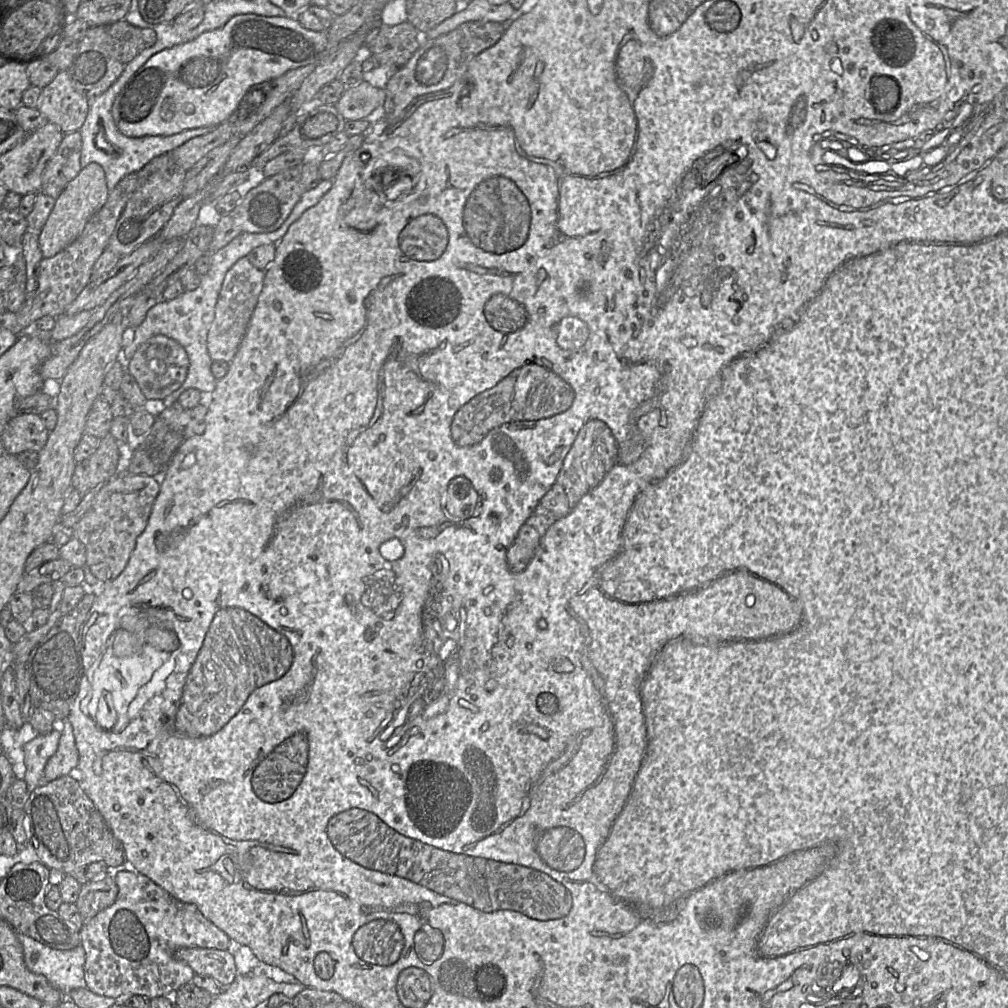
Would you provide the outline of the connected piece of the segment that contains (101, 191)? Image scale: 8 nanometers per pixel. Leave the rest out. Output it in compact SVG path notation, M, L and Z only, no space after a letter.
M90 163L82 167L56 198L54 207L38 235L38 243L44 258L51 258L74 242L83 232L90 218L106 203L109 190L103 167Z

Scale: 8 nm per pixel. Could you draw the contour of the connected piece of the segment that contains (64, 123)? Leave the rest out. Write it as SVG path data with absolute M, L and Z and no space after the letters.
M59 71L53 81L41 90L37 109L48 122L58 126L64 134L76 132L86 120L89 98L73 87L66 71Z

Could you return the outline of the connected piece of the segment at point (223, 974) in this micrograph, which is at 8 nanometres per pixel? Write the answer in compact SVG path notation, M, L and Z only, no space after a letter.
M181 948L174 958L185 962L195 974L206 975L223 986L230 985L238 975L234 956L227 950L215 948Z

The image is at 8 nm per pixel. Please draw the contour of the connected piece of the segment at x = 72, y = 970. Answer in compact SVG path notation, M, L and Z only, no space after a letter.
M22 933L16 934L23 947L24 962L28 970L45 976L65 995L75 988L86 988L86 956L81 945L70 950L59 950Z

